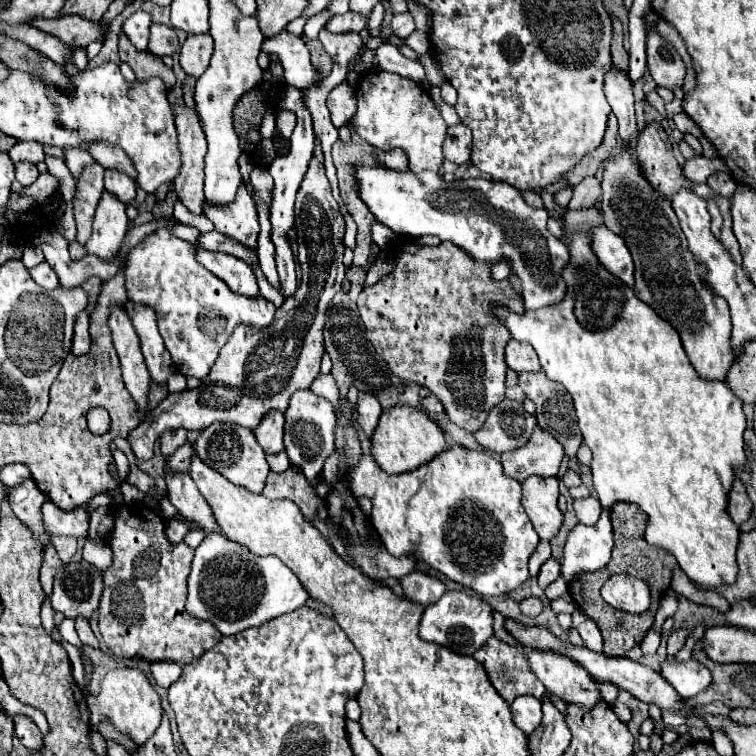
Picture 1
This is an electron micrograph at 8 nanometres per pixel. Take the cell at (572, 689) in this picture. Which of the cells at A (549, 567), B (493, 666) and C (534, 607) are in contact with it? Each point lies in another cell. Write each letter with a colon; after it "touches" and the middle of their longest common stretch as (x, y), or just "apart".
A: apart
B: touches (532, 671)
C: apart

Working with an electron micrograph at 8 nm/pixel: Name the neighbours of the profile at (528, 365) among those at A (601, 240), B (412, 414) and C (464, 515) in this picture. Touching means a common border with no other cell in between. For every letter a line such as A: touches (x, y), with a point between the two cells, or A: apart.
A: apart
B: apart
C: apart

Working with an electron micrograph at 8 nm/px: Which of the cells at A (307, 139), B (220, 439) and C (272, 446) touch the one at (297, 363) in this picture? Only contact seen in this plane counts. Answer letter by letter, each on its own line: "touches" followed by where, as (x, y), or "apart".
A: touches (300, 185)
B: touches (229, 422)
C: touches (266, 416)

